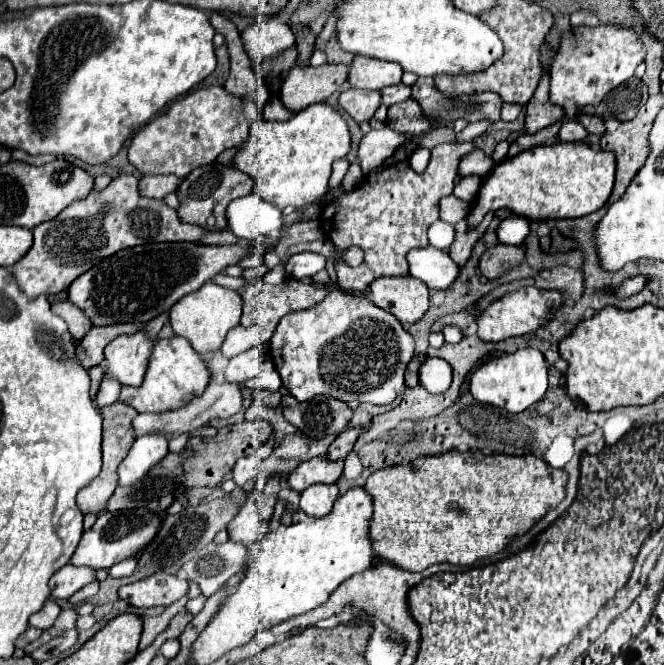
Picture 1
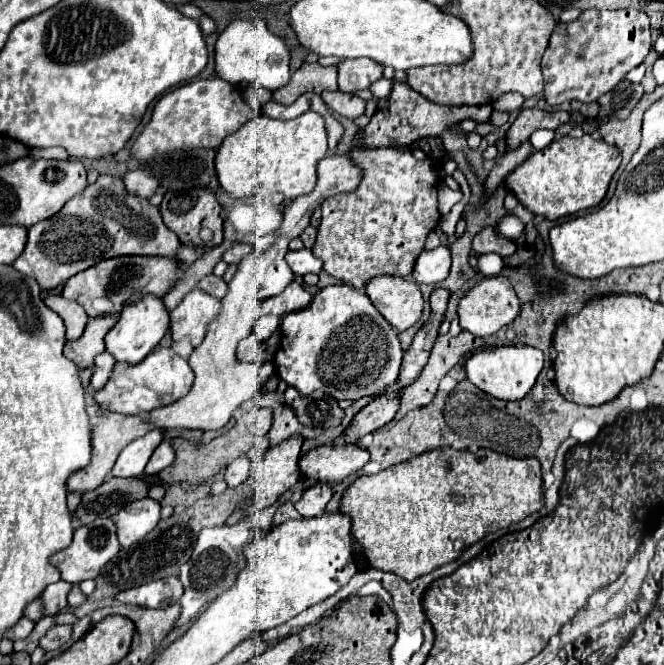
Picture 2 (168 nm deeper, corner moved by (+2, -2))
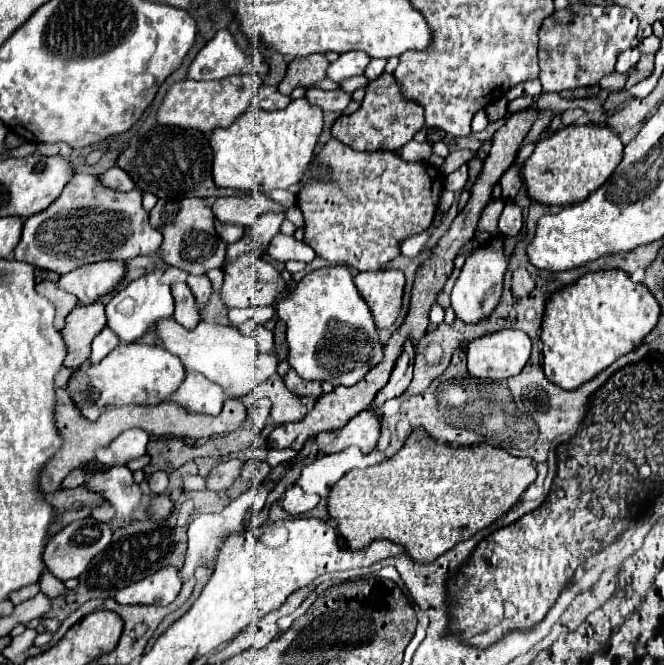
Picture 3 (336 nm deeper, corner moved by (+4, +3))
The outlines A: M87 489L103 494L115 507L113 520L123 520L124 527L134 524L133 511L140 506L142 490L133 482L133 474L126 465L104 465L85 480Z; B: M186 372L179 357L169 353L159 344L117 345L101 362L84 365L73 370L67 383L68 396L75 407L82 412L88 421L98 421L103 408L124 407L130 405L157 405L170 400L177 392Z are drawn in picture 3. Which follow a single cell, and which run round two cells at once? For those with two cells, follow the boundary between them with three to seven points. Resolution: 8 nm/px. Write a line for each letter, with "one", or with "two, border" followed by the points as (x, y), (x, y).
A: one
B: one

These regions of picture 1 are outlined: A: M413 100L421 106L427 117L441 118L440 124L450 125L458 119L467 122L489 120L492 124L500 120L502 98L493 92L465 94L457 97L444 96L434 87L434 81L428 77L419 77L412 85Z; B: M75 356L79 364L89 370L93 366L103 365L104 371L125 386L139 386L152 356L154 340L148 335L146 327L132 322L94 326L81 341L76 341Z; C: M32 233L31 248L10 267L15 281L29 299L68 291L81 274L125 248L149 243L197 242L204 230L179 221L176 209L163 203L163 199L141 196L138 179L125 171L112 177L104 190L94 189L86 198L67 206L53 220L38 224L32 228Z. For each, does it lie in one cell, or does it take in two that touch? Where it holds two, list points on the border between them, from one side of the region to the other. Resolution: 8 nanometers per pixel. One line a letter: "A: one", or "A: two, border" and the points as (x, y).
A: one
B: two, border (140, 328), (115, 337), (103, 349), (103, 364)
C: one

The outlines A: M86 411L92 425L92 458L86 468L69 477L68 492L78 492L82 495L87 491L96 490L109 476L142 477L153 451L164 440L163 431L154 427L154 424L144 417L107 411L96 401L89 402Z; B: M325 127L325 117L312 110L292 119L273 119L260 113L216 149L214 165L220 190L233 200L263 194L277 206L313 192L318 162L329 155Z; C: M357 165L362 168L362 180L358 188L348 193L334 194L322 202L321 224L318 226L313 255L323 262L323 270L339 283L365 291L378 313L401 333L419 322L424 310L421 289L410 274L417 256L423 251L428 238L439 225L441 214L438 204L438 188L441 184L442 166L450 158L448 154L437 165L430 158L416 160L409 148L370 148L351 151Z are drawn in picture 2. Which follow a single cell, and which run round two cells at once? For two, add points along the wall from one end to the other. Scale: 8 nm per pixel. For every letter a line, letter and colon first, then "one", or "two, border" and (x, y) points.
A: two, border (154, 428), (133, 439), (118, 454), (109, 472), (110, 475)
B: one
C: two, border (409, 277), (387, 274), (375, 275), (364, 286), (364, 290)

